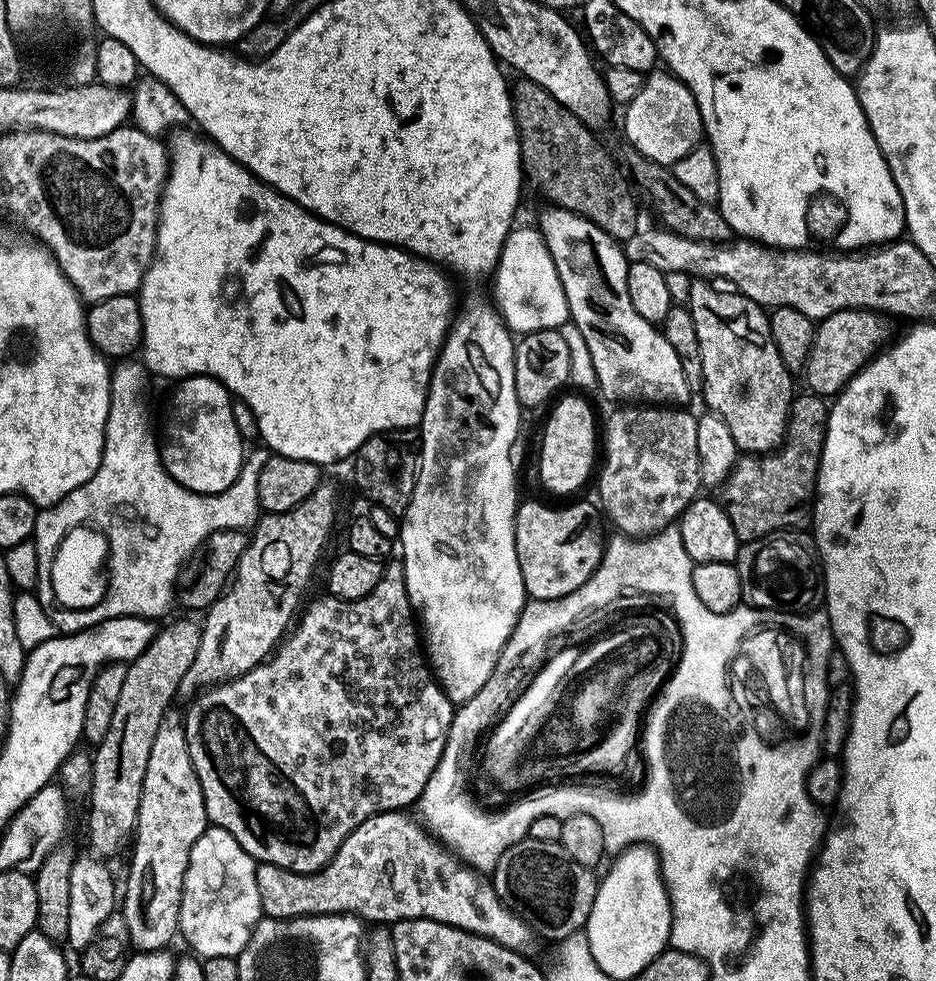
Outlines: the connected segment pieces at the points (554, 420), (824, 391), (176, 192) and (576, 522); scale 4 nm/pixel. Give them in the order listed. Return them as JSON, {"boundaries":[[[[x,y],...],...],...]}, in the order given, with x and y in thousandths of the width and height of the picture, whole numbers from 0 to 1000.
{"boundaries":[[[[601,404],[589,413],[590,421],[581,432],[581,445],[577,449],[577,489],[598,506],[618,501],[627,491],[632,472],[639,469],[639,432],[637,436],[631,414],[620,404]]],[[[922,314],[895,316],[895,320],[887,320],[875,327],[857,380],[857,386],[863,390],[862,399],[881,406],[896,402],[906,392],[908,385],[916,383],[923,372],[950,350],[949,329],[951,326],[948,321],[924,318]]],[[[201,133],[185,134],[182,139],[179,185],[175,187],[175,196],[171,199],[171,225],[167,227],[167,259],[147,295],[154,333],[152,355],[155,359],[152,367],[157,378],[187,385],[224,383],[231,386],[251,407],[263,410],[263,414],[271,418],[271,426],[276,426],[277,448],[294,464],[323,467],[343,475],[355,473],[366,465],[375,466],[395,445],[416,439],[417,434],[448,433],[462,378],[466,366],[470,364],[470,354],[483,333],[488,313],[483,290],[479,286],[480,278],[471,270],[433,257],[422,249],[389,245],[371,232],[342,223],[337,216],[327,215],[300,196],[280,187],[213,134],[197,134]]],[[[564,510],[552,517],[549,552],[560,602],[568,612],[589,614],[605,606],[613,606],[613,601],[625,595],[641,576],[647,554],[646,535],[638,515],[632,514],[589,518],[585,514]]]]}

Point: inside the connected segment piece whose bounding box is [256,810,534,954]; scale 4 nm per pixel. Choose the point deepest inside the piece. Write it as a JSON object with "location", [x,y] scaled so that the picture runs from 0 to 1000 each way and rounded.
{"location":[418,885]}

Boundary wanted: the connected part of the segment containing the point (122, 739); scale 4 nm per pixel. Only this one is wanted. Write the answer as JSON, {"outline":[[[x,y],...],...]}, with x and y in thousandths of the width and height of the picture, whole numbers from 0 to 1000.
{"outline":[[[188,632],[185,636],[177,637],[176,640],[172,639],[170,643],[168,643],[167,649],[160,654],[160,659],[156,659],[156,663],[152,663],[152,667],[147,667],[147,671],[137,677],[137,682],[135,683],[135,695],[130,699],[130,707],[126,712],[126,720],[122,724],[122,732],[118,735],[118,744],[114,746],[113,752],[109,752],[109,756],[101,759],[100,770],[98,771],[98,805],[96,808],[98,821],[94,824],[94,860],[98,863],[95,864],[97,872],[104,875],[116,875],[115,873],[122,872],[132,859],[136,861],[138,857],[142,855],[145,847],[145,835],[147,834],[150,810],[152,809],[152,797],[156,793],[156,777],[160,777],[160,765],[165,761],[165,752],[169,752],[169,740],[173,740],[175,730],[181,726],[182,721],[185,719],[183,718],[184,713],[186,715],[189,713],[194,691],[199,691],[199,683],[203,683],[203,678],[207,676],[207,667],[212,667],[214,642],[215,637],[210,635],[210,633],[208,636],[205,632]]]}

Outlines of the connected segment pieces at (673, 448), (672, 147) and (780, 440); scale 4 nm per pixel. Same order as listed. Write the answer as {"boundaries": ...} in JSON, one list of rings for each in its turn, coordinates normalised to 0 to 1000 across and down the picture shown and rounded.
{"boundaries":[[[[662,414],[659,420],[654,420],[650,424],[650,433],[644,433],[643,440],[650,443],[650,450],[643,453],[643,473],[645,478],[641,481],[641,510],[640,517],[647,527],[649,533],[658,537],[659,543],[676,548],[691,548],[700,546],[708,538],[721,535],[726,529],[726,525],[735,519],[735,515],[749,505],[750,494],[748,492],[748,472],[746,471],[746,427],[743,423],[731,420],[726,414]]],[[[698,71],[688,80],[686,92],[677,96],[677,100],[666,111],[667,139],[672,143],[678,154],[685,155],[691,163],[700,167],[717,169],[724,165],[724,161],[733,161],[737,153],[741,153],[753,142],[750,116],[746,112],[746,104],[736,90],[713,71]]],[[[752,283],[740,284],[733,311],[746,336],[746,357],[750,357],[750,401],[752,400],[752,408],[756,411],[755,419],[767,422],[771,430],[776,430],[792,462],[828,461],[838,452],[838,442],[842,439],[842,423],[848,407],[847,380],[835,369],[835,361],[831,361],[831,353],[827,349],[821,327],[822,319],[792,298],[772,298],[764,292],[769,293]]]]}

